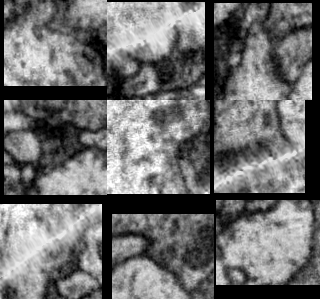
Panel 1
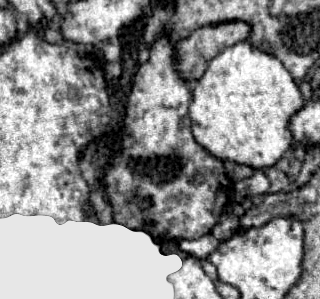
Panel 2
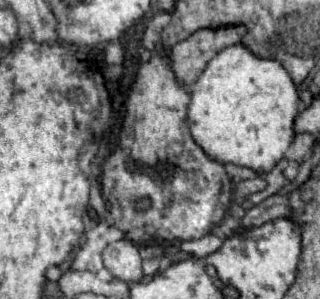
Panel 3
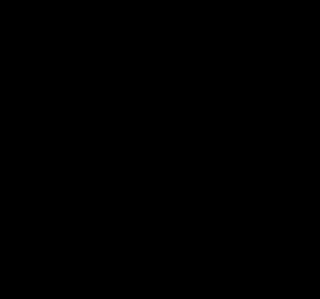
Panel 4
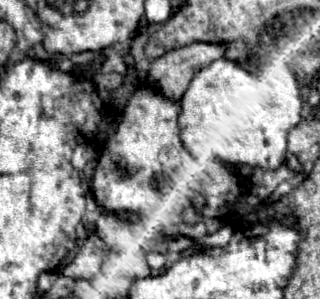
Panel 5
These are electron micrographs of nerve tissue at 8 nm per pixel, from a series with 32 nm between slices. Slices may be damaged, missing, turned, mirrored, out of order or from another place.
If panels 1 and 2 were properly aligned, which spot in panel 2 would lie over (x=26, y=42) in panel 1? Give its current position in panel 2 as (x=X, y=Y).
(x=27, y=54)

